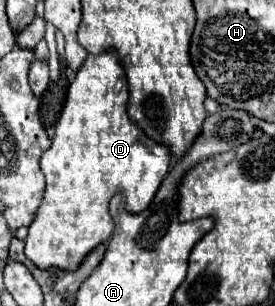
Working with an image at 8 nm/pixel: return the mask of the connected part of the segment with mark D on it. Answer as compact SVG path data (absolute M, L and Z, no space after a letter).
M104 52L98 56L88 54L82 68L76 72L76 78L68 87L68 97L64 110L56 124L56 134L52 138L50 150L42 154L40 168L46 176L46 190L42 204L36 212L34 222L28 228L26 238L26 258L38 268L60 268L76 270L82 264L82 258L90 254L96 246L104 244L114 230L112 216L108 212L110 198L116 192L124 194L128 212L142 212L150 206L158 186L170 170L170 150L162 144L150 140L126 114L128 104L128 82L124 68L114 52Z

